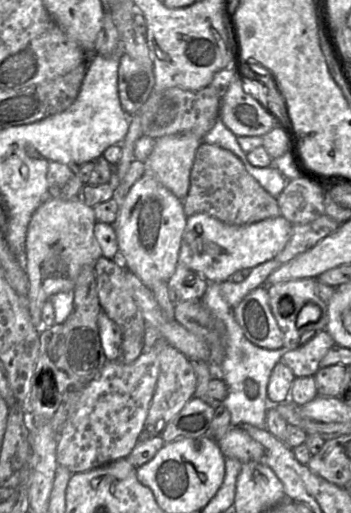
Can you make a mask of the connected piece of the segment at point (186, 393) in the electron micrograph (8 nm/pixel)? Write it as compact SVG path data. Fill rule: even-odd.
M167 345L159 352L159 376L145 420L144 431L160 436L167 424L195 397L197 377L192 363L176 348Z

